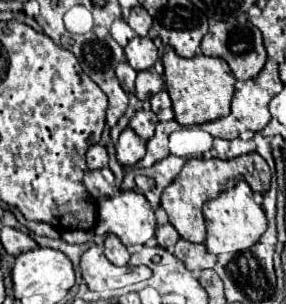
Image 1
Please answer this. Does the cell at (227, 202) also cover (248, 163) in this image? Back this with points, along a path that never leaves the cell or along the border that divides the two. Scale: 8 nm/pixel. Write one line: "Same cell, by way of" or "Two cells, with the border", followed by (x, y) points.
Two cells, with the border (204, 243), (207, 229), (202, 209), (205, 202), (218, 198), (223, 192), (231, 190), (240, 179), (248, 182), (254, 193)

